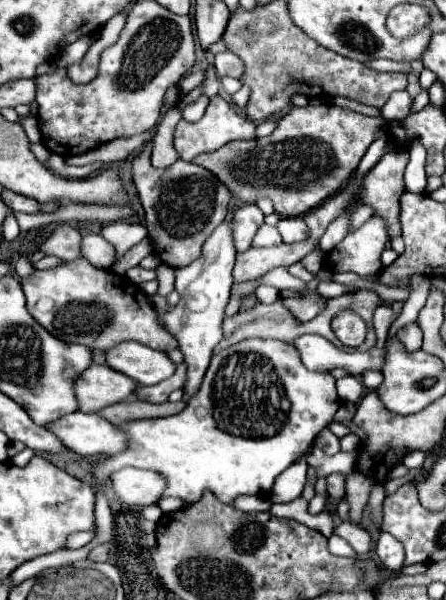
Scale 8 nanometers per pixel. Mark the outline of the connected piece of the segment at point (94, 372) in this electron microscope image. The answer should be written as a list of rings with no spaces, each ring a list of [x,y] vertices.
[[[93,364],[81,374],[81,380],[77,380],[77,398],[79,398],[79,410],[81,412],[99,412],[105,406],[125,402],[135,398],[135,390],[139,384],[109,368],[109,366],[97,366]]]

